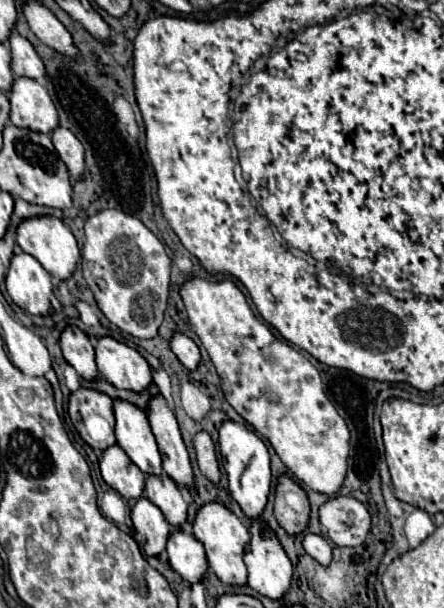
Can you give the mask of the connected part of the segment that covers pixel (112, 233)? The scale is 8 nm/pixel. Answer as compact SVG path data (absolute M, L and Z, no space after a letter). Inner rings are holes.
M105 209L89 217L85 223L85 239L81 251L83 277L101 313L123 333L137 339L157 337L167 305L171 273L171 259L163 243L137 217L119 209Z

